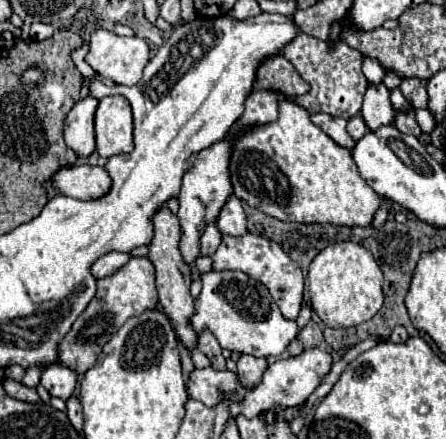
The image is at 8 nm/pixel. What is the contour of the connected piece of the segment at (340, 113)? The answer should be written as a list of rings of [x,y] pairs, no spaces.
[[[300,33],[292,43],[282,49],[282,55],[296,67],[304,81],[310,83],[310,91],[296,99],[298,105],[306,107],[310,113],[328,113],[332,117],[350,119],[360,113],[364,91],[368,89],[368,81],[362,73],[362,53],[348,47],[346,43],[324,43],[314,37]]]

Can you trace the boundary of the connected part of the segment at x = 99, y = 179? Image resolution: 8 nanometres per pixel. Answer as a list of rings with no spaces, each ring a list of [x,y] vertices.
[[[84,163],[84,165],[62,167],[52,177],[52,185],[62,195],[68,195],[80,201],[90,201],[90,199],[102,197],[110,189],[112,179],[104,167],[94,167]]]

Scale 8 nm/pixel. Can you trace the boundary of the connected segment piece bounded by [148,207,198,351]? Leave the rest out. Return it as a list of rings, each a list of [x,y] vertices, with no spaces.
[[[168,207],[160,209],[158,215],[154,215],[154,239],[150,243],[150,261],[156,267],[156,287],[160,295],[160,307],[170,317],[178,339],[184,343],[188,351],[194,351],[198,347],[198,335],[192,331],[192,323],[188,319],[192,317],[194,309],[194,297],[190,295],[190,283],[192,283],[192,269],[188,263],[184,263],[184,257],[180,255],[180,223],[176,215],[170,213]]]

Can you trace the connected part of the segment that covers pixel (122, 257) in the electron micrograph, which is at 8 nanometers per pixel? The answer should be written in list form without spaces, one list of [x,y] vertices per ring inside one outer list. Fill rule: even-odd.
[[[112,251],[112,253],[106,253],[104,257],[100,257],[94,265],[92,265],[92,275],[96,279],[102,279],[102,277],[108,277],[112,273],[116,273],[122,265],[126,265],[130,259],[128,253],[118,253],[118,251]]]

